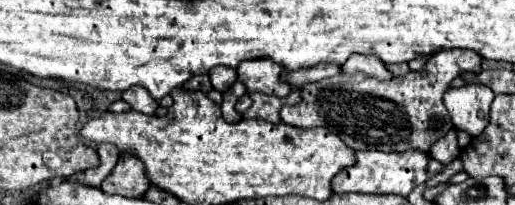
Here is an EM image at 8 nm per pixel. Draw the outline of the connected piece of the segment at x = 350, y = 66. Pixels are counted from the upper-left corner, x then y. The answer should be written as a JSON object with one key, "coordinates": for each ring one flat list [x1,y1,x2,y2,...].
{"coordinates":[[351,55,343,65,341,65,341,73,345,75,367,75,367,77,375,77,379,81,391,81,393,73,385,67,385,63,377,57,377,55]]}

